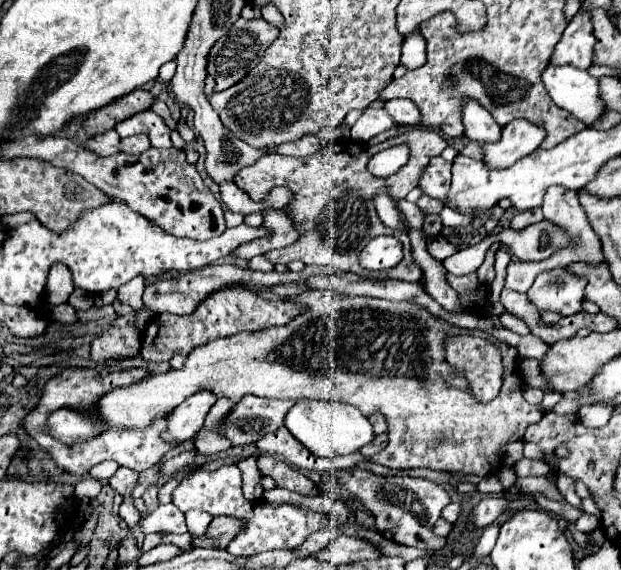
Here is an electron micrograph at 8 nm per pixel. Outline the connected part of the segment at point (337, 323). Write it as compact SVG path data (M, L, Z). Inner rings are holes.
M311 290L311 292L305 292L297 298L293 298L293 302L303 302L307 308L305 314L301 314L301 318L297 316L295 320L291 320L289 324L281 326L281 328L267 328L267 330L261 330L261 332L241 332L241 334L233 334L229 338L219 338L219 340L213 340L205 346L197 346L185 360L183 368L181 370L167 370L165 374L155 374L155 376L147 376L145 380L137 382L137 384L131 384L131 386L125 386L125 388L115 388L107 394L103 394L97 402L95 402L95 416L87 416L85 412L77 412L75 408L59 408L55 410L53 414L49 414L49 420L47 420L47 432L57 438L59 442L67 444L67 446L73 446L75 442L85 442L85 440L91 440L95 438L95 434L101 434L109 428L119 428L119 430L143 430L147 428L153 420L157 418L165 418L171 414L173 408L177 408L185 398L193 396L195 392L201 392L201 390L209 390L211 394L215 394L217 398L229 398L231 402L239 402L245 394L253 394L253 396L259 396L259 398L277 398L277 400L301 400L301 398L321 398L321 400L335 400L335 402L345 402L345 404L353 404L355 408L359 408L365 416L371 416L375 412L383 414L389 422L389 446L379 452L377 456L373 456L371 460L375 464L381 464L381 466L387 466L387 468L431 468L431 470L449 470L449 472L463 472L463 474L477 474L477 476L489 476L493 474L495 470L499 470L501 462L499 460L499 448L503 444L509 444L509 442L517 442L517 440L523 440L523 434L527 430L529 424L535 424L543 418L543 412L541 408L537 406L531 406L525 402L523 394L521 394L521 370L519 370L519 354L515 348L511 346L501 346L501 356L503 356L503 386L501 386L501 392L499 396L493 400L493 402L487 402L487 404L481 404L477 402L467 386L465 386L465 378L461 378L461 374L455 374L455 378L449 378L449 364L445 362L445 338L447 336L459 336L459 334L469 334L469 330L461 330L457 326L449 326L447 322L441 322L437 320L435 316L431 316L427 310L423 310L421 306L413 304L413 302L385 302L385 300L379 300L379 298L367 298L367 296L337 296L333 294L331 290Z

